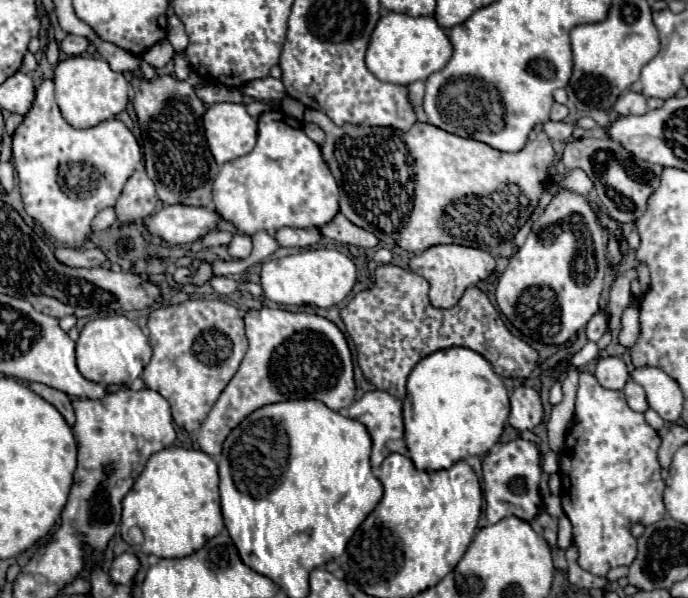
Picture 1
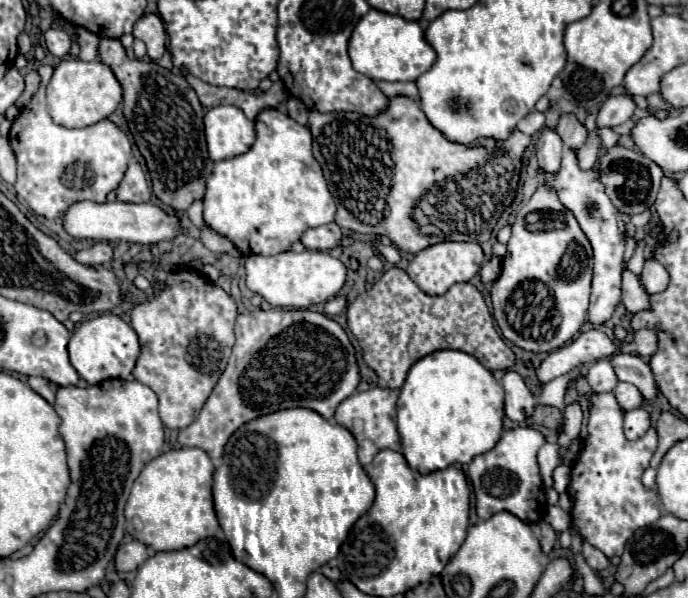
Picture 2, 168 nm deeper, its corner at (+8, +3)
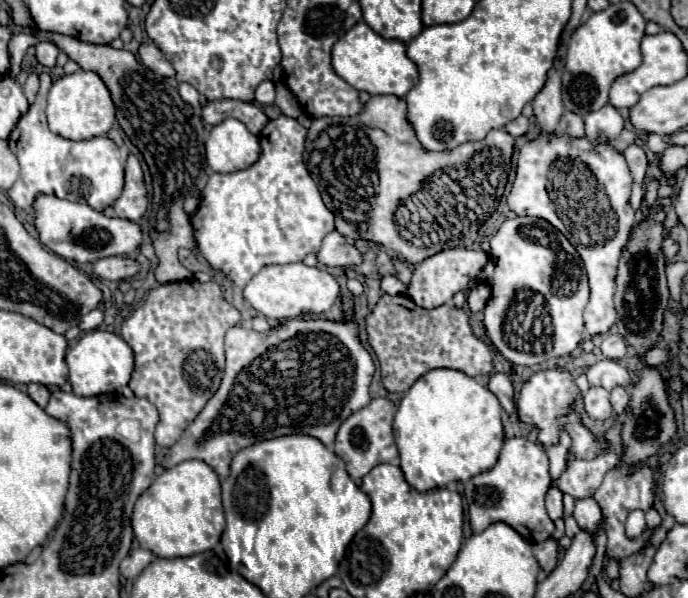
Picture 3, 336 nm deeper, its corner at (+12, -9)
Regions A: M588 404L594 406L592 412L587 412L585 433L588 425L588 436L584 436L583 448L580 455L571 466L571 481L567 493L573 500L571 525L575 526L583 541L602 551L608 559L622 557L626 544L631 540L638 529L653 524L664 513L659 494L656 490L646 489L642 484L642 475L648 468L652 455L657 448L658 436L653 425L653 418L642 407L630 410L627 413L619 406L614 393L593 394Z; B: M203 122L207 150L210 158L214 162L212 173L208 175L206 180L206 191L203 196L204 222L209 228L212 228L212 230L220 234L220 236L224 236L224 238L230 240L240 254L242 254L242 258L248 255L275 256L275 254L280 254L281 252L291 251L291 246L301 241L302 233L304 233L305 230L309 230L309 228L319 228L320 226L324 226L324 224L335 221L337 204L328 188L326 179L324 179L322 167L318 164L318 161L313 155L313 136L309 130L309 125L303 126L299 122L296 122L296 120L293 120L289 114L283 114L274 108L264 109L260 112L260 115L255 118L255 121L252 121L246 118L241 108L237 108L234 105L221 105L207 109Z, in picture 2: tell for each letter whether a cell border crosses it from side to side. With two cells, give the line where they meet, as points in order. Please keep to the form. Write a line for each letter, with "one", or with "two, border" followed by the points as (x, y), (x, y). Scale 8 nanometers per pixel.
A: two, border (625, 413), (624, 429), (626, 436), (630, 439), (642, 437), (653, 425)
B: two, border (255, 121), (255, 140), (251, 146), (243, 153), (218, 160), (214, 163)

